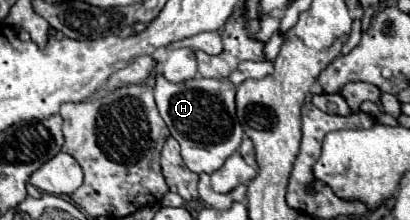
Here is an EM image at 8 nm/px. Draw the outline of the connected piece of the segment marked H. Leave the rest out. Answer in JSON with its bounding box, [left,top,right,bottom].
[155,76,243,174]

